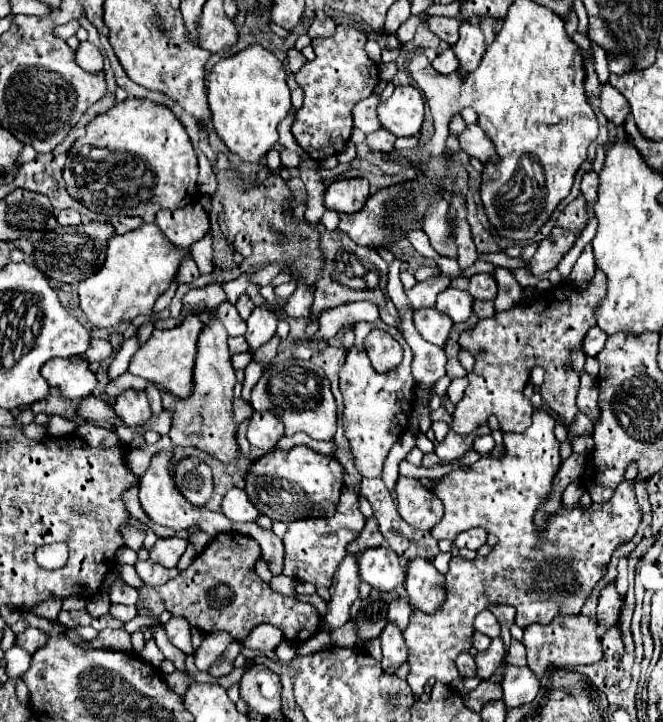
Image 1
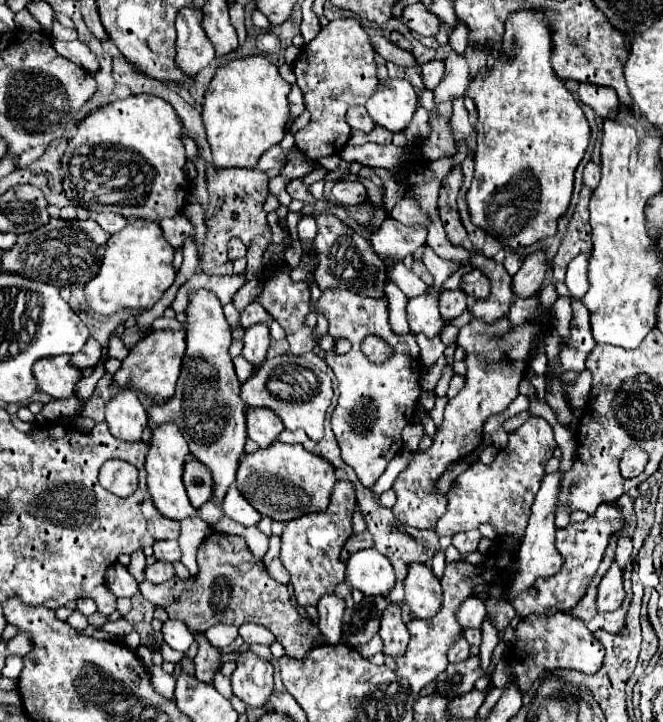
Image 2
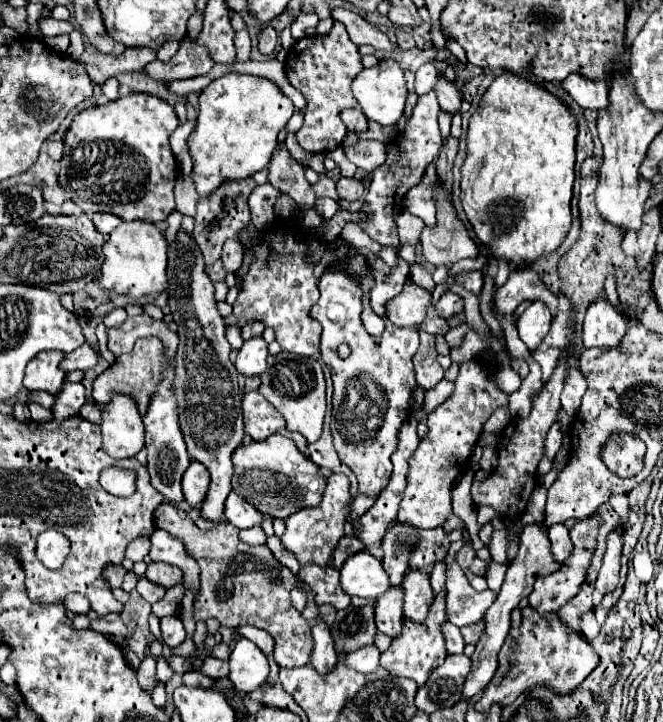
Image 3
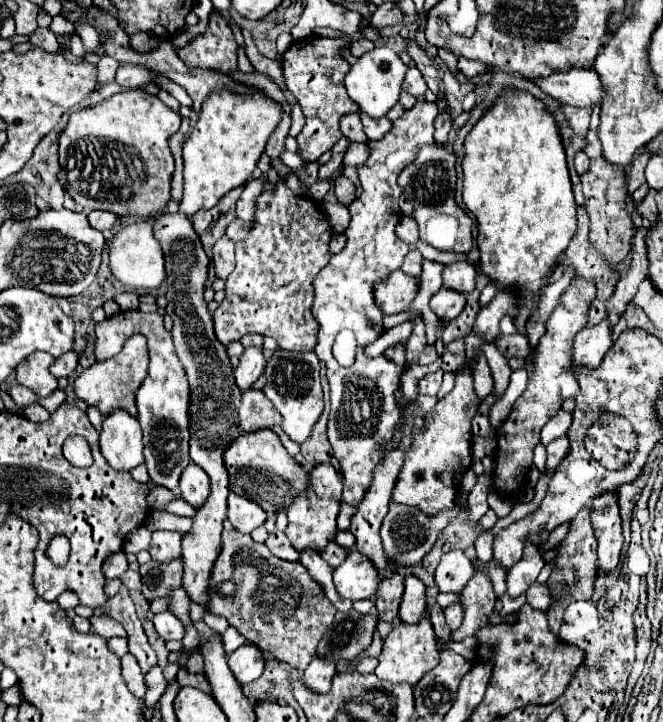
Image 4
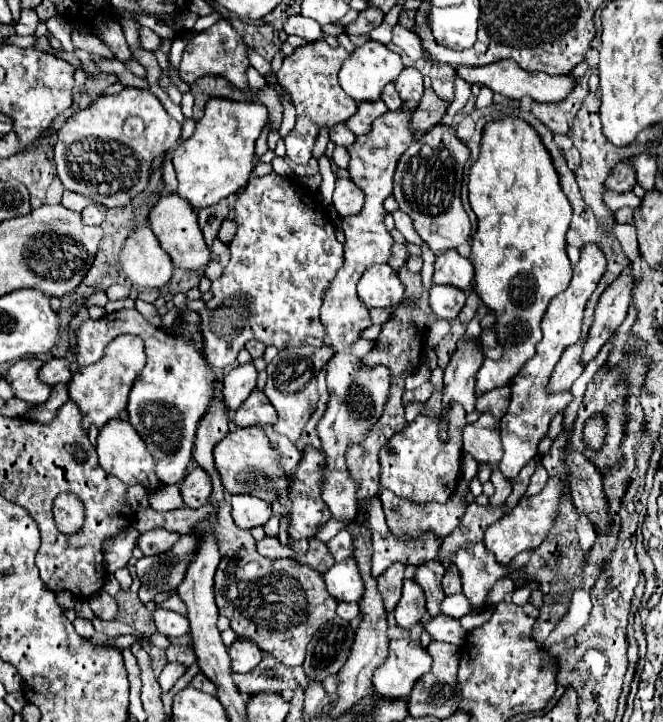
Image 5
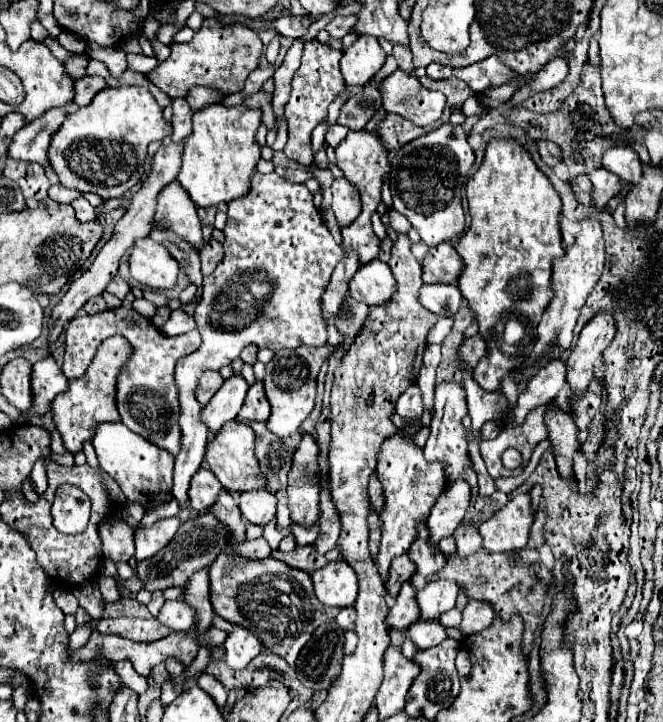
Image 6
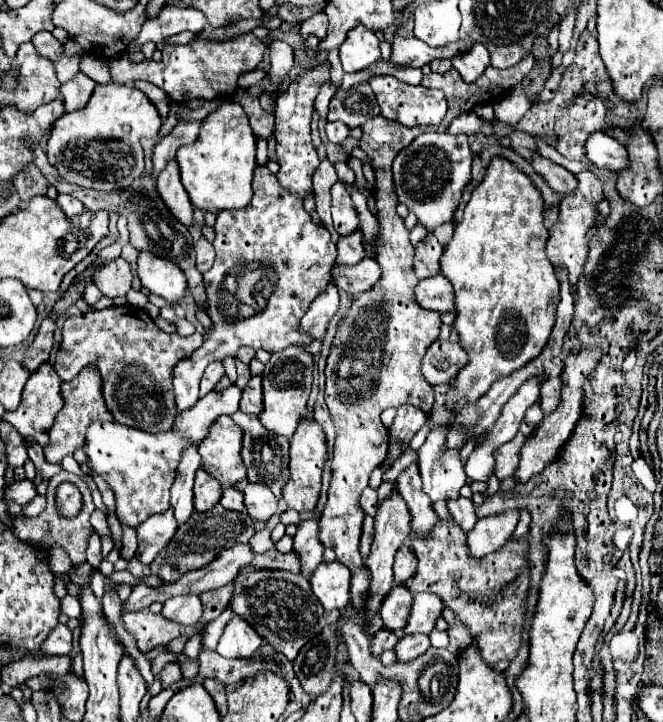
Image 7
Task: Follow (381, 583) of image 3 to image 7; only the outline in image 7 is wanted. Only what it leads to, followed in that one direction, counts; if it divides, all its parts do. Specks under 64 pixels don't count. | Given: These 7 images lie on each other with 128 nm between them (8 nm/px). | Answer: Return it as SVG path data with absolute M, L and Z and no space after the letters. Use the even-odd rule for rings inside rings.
M320 562L310 586L326 610L344 610L350 602L350 572L340 562Z

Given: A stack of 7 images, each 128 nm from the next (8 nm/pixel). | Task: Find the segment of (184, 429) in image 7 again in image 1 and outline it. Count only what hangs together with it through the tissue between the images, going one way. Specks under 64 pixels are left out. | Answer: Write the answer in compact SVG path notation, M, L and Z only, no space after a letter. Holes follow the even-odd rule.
M264 306L254 308L252 316L246 322L248 322L248 330L244 336L248 342L248 350L258 350L276 334L278 318ZM126 390L116 398L112 408L114 408L116 416L122 420L122 424L128 428L142 426L150 418L150 404L148 404L144 392Z

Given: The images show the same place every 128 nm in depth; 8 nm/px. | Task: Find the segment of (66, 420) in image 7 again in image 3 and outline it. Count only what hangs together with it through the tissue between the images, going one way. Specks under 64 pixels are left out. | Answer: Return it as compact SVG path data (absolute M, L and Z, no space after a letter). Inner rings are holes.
M156 336L136 340L132 352L118 356L114 360L114 364L94 380L94 384L92 384L94 402L96 404L108 404L114 394L126 394L136 402L138 412L144 414L148 408L148 396L152 396L152 392L156 390L156 384L160 382L162 360L164 360L162 358L162 344L160 344L160 340L156 340Z

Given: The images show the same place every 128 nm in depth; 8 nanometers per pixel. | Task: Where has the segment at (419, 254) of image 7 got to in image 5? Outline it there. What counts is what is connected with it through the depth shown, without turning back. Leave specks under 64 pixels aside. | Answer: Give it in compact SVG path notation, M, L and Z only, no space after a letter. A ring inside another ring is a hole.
M454 248L444 250L436 256L434 262L434 284L450 284L460 290L470 290L472 286L472 262L468 258L462 258Z

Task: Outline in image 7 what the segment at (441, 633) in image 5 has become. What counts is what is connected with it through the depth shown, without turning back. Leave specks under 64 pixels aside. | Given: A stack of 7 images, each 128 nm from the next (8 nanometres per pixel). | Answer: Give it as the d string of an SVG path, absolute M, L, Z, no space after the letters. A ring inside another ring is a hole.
M402 636L398 640L398 644L394 646L394 654L396 654L398 662L410 662L410 660L422 656L428 646L430 646L428 636Z

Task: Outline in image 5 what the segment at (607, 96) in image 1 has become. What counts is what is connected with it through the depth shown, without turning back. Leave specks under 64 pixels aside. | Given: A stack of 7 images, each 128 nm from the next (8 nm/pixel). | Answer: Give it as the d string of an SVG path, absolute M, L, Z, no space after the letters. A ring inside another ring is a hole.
M498 60L486 66L476 66L476 68L468 68L468 66L460 66L456 68L456 74L466 80L468 84L478 84L478 86L486 86L492 92L498 92L506 98L524 98L530 96L536 102L558 102L564 100L568 96L568 92L574 88L574 78L570 76L548 76L544 72L524 72L514 60Z

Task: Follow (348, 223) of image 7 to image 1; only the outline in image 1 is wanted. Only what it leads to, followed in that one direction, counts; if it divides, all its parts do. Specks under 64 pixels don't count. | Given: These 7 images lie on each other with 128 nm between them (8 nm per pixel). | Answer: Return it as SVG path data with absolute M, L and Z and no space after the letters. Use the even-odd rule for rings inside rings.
M350 178L350 180L336 180L326 188L324 206L336 212L352 214L364 206L368 200L368 180L364 178Z

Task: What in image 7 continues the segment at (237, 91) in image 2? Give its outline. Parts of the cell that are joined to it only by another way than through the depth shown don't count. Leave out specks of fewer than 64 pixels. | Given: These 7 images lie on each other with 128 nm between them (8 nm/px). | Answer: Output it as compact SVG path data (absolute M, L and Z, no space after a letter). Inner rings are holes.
M238 102L222 104L206 116L196 144L182 146L176 154L182 184L194 208L200 210L234 210L244 208L252 200L252 176L256 168L256 134L248 124L248 116Z

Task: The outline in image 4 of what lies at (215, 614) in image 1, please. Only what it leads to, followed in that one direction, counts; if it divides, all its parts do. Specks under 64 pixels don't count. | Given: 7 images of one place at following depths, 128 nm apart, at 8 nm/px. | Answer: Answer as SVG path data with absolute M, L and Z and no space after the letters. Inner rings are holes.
M224 520L222 552L212 570L208 612L224 616L232 628L236 628L248 642L258 646L262 652L270 652L280 662L304 672L304 668L310 664L312 656L316 654L316 644L320 642L324 628L332 624L336 608L326 598L320 584L308 574L308 570L300 562L288 562L272 556L264 544L256 544L250 538L250 534L236 532L232 524ZM126 570L120 580L122 580L122 584L124 584L128 590L140 590L140 574L138 574L138 572Z

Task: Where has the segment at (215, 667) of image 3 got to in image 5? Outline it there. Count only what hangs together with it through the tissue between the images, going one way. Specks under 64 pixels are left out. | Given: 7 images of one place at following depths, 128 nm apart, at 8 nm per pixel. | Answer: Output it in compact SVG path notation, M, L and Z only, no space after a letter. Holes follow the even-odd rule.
M168 664L168 666L162 670L162 674L158 676L160 688L162 688L164 692L168 692L184 672L186 672L186 666L182 666L182 664Z

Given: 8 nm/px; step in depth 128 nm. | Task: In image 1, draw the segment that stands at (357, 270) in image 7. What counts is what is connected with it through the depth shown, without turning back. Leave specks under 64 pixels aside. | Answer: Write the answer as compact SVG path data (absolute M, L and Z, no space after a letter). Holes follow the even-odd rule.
M418 308L414 310L414 326L420 332L420 336L430 342L436 344L440 348L444 348L448 334L452 330L452 320L448 320L448 316L440 310L432 308Z

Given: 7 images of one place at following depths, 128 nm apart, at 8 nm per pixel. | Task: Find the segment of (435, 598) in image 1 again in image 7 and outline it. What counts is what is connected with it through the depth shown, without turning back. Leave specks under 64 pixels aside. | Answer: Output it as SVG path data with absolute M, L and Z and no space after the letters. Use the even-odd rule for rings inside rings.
M394 584L394 588L388 592L388 596L384 596L378 608L384 628L392 632L400 630L404 626L404 620L408 618L410 606L412 606L412 594L402 584Z

